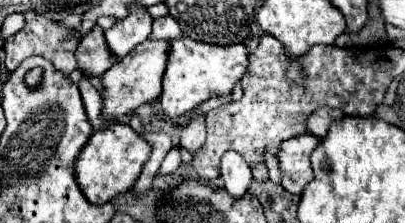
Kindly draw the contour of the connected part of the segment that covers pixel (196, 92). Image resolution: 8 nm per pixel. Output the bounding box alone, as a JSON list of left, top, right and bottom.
[159,37,247,117]

